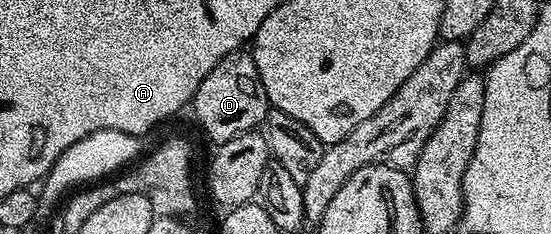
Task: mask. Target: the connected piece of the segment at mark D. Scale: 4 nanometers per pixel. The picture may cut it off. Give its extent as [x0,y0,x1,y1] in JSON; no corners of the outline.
[191,49,271,145]

